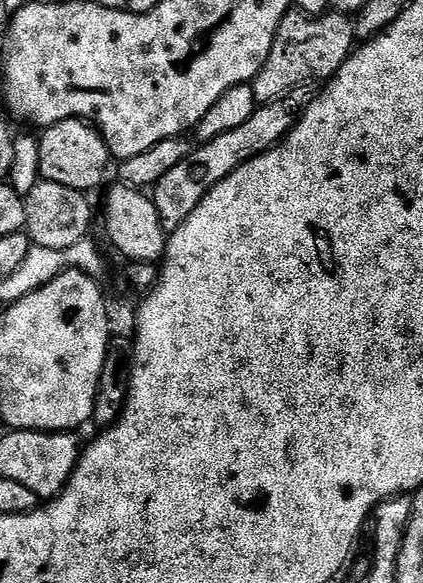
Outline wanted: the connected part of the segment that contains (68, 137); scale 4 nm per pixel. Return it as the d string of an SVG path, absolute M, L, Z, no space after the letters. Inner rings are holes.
M67 119L55 123L53 127L43 128L38 140L41 180L54 181L54 185L66 185L66 189L85 193L92 193L95 187L105 186L104 178L108 175L108 163L110 164L108 146L91 123L85 123L82 119Z

